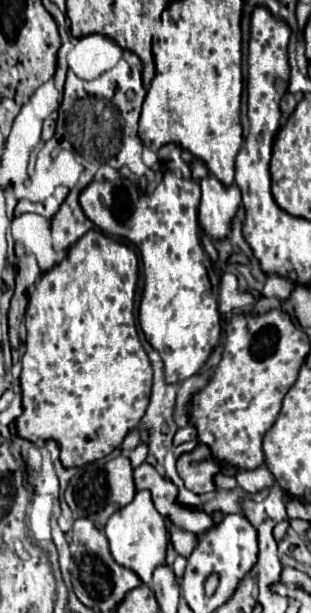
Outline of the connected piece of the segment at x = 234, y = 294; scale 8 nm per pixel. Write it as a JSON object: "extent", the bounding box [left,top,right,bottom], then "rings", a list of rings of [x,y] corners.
{"extent":[219,273,255,315],"rings":[[[223,273],[221,291],[219,291],[219,311],[227,315],[233,309],[245,307],[249,303],[255,303],[255,297],[249,291],[243,291],[239,287],[239,281],[233,273]]]}

